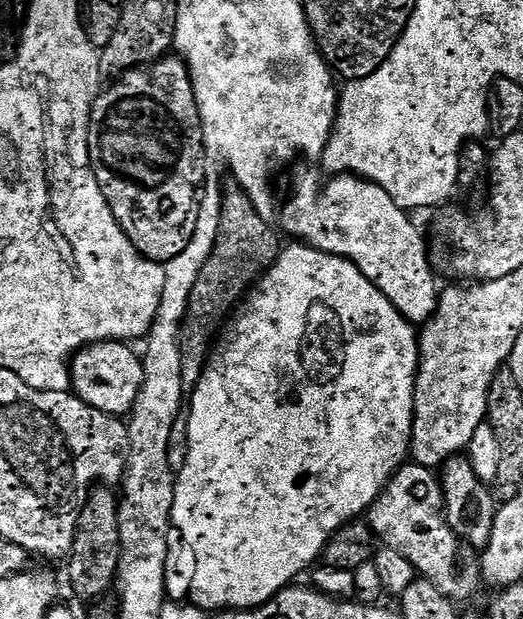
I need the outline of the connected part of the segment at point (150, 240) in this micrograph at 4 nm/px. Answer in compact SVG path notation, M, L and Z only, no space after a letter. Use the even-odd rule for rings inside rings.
M177 55L162 57L161 60L154 61L152 65L128 70L122 77L125 78L122 81L115 82L110 89L108 86L98 96L93 110L93 121L97 123L101 121L101 130L98 133L96 130L95 144L91 149L93 172L97 175L97 181L100 183L102 191L105 192L105 199L108 201L115 219L121 224L121 230L129 236L129 242L136 247L137 252L142 257L158 263L174 261L179 255L183 255L186 247L193 242L197 226L202 220L201 200L205 197L205 153L207 154L207 146L205 143L205 129L201 126L201 116L195 99L193 77L189 74L188 65Z

